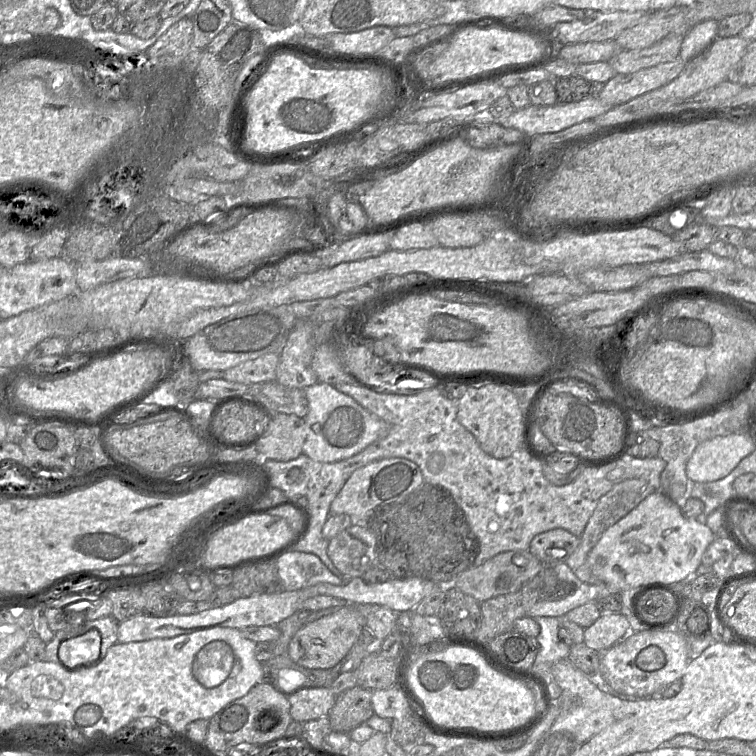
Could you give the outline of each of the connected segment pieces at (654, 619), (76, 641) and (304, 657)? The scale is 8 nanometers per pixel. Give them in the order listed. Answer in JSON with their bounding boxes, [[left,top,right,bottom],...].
[[633,589,674,624],[58,630,101,669],[288,605,363,669]]

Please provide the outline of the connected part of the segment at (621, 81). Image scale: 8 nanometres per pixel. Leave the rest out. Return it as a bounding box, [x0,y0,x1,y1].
[598,56,686,106]

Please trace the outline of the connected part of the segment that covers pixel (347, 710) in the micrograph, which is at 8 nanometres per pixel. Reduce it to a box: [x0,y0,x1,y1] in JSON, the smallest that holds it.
[328,686,373,733]

